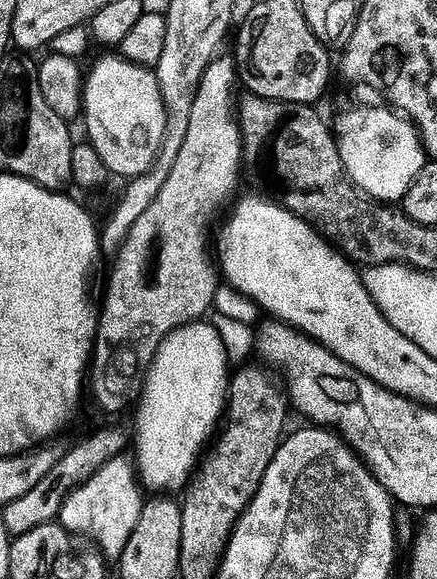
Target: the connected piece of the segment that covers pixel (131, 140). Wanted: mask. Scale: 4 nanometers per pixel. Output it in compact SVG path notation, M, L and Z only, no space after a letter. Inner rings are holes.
M123 56L102 58L84 78L84 119L88 145L100 152L111 175L131 180L148 172L165 136L166 105L158 75Z

